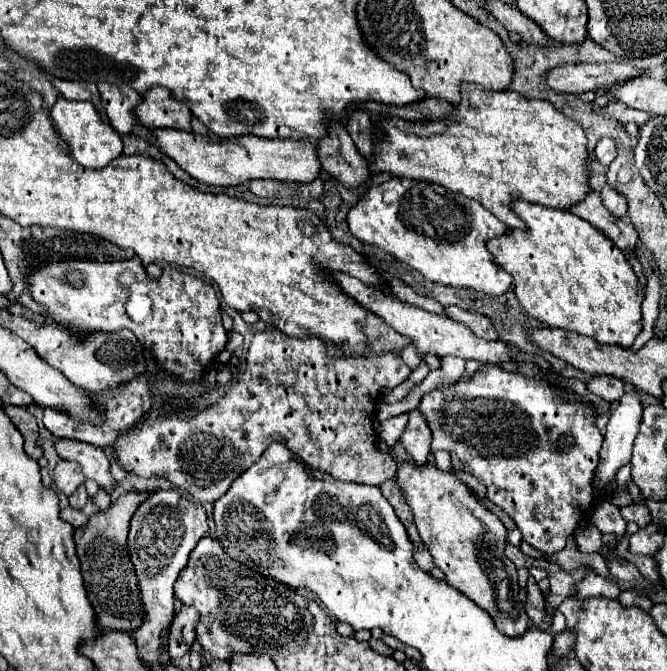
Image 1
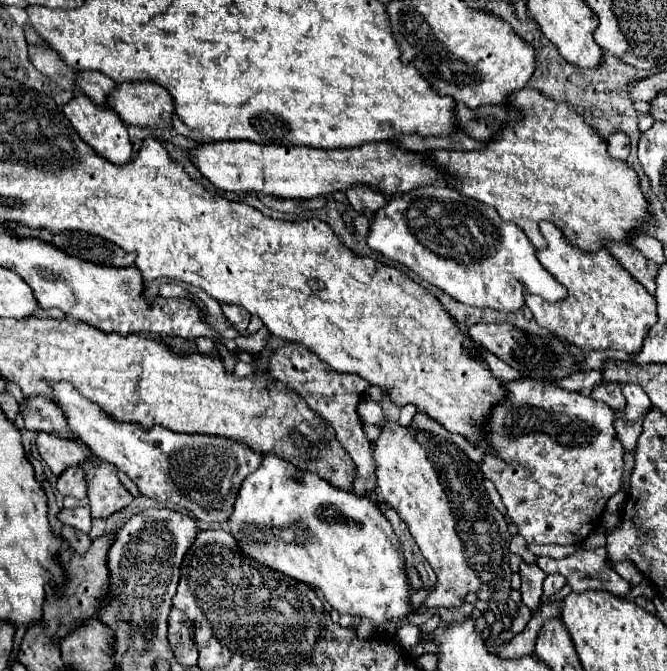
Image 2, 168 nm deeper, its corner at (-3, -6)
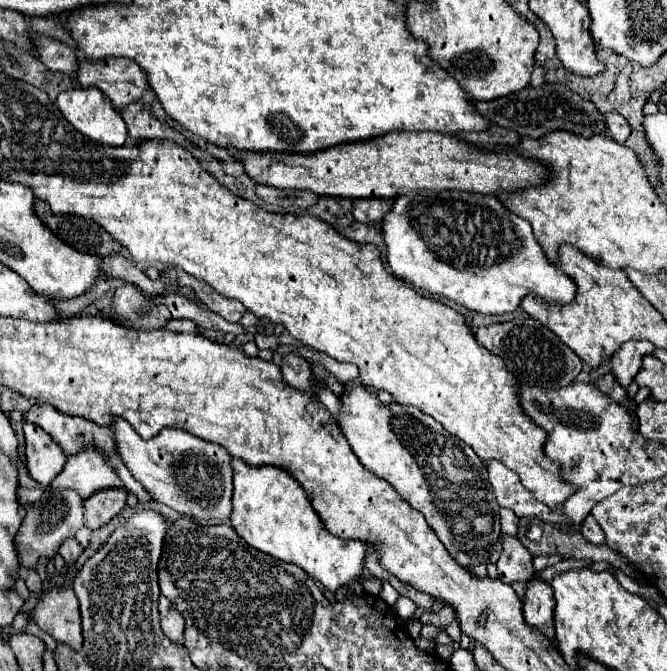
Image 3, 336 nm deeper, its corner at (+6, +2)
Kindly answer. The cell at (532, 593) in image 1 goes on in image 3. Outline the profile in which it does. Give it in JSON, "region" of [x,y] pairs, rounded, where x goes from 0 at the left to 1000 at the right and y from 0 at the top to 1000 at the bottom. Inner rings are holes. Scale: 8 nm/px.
{"region":[[[754,794],[751,809],[754,809],[754,821],[742,839],[748,863],[754,869],[793,866],[802,854],[796,824],[781,812],[781,806],[775,800],[766,800],[766,797]]]}

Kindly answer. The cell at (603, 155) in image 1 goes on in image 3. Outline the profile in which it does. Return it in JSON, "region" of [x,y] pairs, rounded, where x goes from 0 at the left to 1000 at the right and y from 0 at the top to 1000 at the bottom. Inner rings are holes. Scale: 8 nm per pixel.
{"region":[[[913,168],[913,171],[907,171],[907,180],[910,180],[913,204],[916,204],[919,210],[925,210],[925,213],[937,213],[937,207],[940,207],[943,198],[946,198],[946,189],[943,189],[943,183],[937,180],[937,174],[928,171],[928,168]]]}

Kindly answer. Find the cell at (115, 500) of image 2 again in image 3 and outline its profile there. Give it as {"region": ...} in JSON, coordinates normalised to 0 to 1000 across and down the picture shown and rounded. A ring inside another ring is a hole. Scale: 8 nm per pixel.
{"region":[[[160,729],[136,738],[127,747],[127,785],[136,791],[160,782],[169,770],[175,770],[187,756],[190,735],[184,729]]]}

